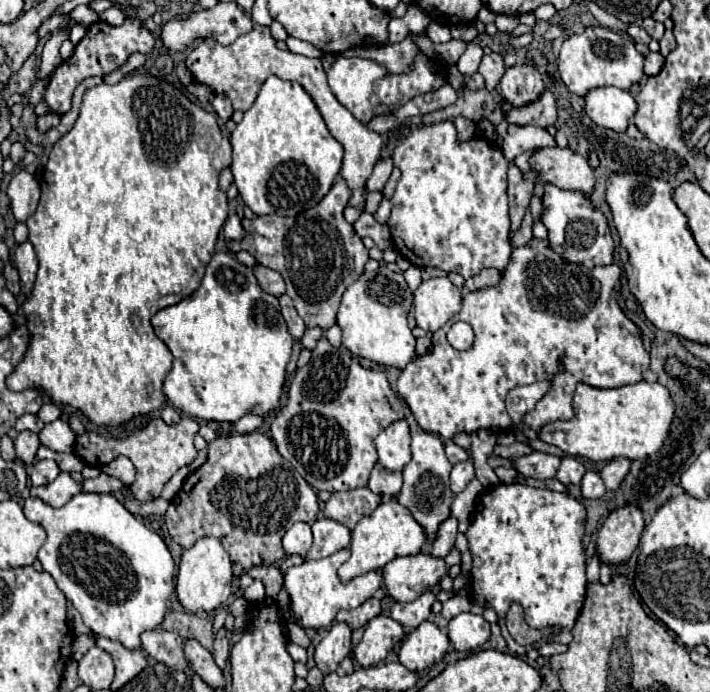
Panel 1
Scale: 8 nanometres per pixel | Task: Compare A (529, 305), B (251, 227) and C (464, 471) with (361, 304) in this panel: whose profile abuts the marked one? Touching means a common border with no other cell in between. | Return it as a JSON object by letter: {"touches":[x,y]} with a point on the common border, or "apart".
{"A":{"touches":[408,362]},"B":{"touches":[343,293]},"C":"apart"}

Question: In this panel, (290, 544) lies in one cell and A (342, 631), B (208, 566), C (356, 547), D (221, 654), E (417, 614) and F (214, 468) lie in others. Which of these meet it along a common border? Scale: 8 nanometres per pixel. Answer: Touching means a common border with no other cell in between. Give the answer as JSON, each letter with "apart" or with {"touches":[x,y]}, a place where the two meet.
{"A":"apart","B":"apart","C":"apart","D":"apart","E":"apart","F":{"touches":[286,532]}}

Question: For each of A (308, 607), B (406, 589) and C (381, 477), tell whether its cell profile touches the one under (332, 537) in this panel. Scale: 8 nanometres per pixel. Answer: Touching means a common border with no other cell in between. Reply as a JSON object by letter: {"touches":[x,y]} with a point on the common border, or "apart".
{"A":{"touches":[327,555]},"B":"apart","C":"apart"}

